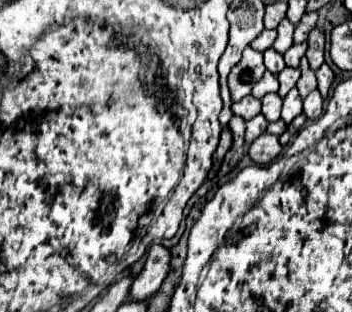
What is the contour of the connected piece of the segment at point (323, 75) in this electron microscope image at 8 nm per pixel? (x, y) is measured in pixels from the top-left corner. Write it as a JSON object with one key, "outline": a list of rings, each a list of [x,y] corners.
{"outline":[[[323,64],[323,66],[317,70],[317,80],[319,80],[319,92],[323,94],[323,98],[327,98],[329,88],[331,88],[331,84],[333,84],[333,80],[335,80],[335,74],[333,74],[333,70],[329,68],[329,64]]]}

